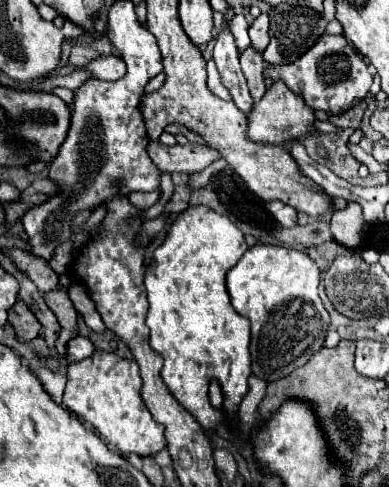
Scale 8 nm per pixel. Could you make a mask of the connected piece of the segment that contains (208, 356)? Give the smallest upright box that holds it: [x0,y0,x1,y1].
[145,205,251,429]

